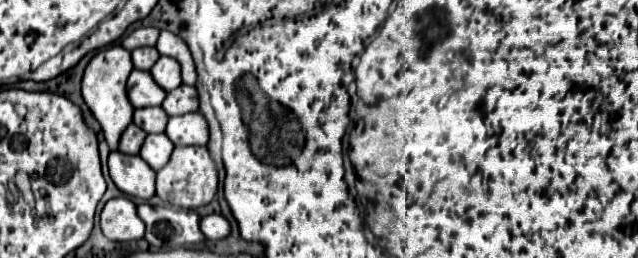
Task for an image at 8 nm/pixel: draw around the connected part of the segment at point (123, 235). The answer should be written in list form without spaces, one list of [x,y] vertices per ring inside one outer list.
[[[111,198],[101,212],[101,228],[109,240],[127,242],[139,240],[145,234],[145,224],[137,216],[135,204],[129,198]]]

